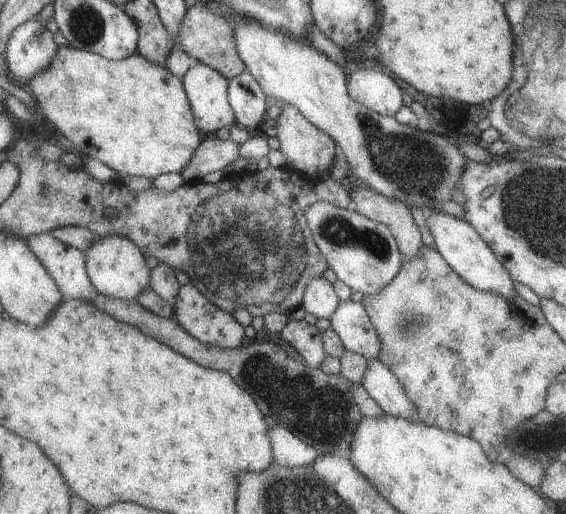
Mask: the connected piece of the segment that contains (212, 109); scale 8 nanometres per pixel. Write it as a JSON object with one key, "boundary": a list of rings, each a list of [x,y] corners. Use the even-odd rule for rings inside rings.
{"boundary":[[[197,63],[183,79],[191,101],[196,125],[207,137],[214,136],[220,128],[237,124],[229,96],[230,82],[212,66]]]}

